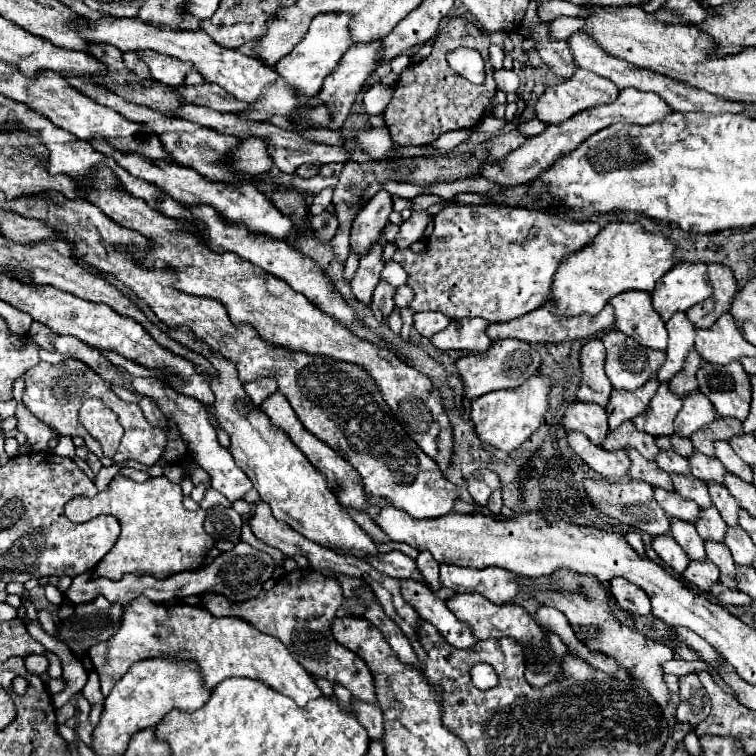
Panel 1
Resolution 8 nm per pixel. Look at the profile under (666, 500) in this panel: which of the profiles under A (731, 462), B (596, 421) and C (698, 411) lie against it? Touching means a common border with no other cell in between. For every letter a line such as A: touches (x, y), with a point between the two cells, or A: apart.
A: apart
B: apart
C: apart

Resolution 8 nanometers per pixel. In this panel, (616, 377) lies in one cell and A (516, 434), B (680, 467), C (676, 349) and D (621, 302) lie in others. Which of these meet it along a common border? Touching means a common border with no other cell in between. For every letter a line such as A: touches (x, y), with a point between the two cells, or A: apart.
A: apart
B: apart
C: touches (662, 363)
D: touches (637, 341)

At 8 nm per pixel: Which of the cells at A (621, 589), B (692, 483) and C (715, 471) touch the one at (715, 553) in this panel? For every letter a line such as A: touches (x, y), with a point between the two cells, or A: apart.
A: apart
B: apart
C: apart

